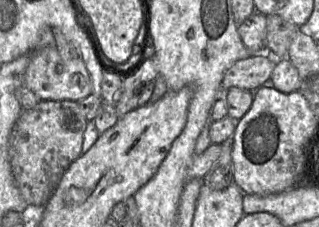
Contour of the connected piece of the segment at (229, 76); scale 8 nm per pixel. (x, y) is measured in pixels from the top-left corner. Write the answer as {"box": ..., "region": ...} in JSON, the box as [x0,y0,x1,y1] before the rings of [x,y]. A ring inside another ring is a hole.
{"box":[222,54,276,92],"region":[[[255,54],[236,61],[224,73],[222,91],[237,87],[254,92],[270,79],[276,60],[270,54]]]}

